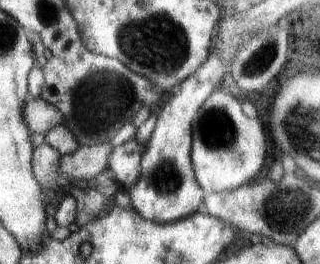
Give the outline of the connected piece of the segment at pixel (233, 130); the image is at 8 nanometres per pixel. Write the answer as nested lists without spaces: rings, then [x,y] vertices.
[[[225,87],[218,88],[206,100],[193,122],[194,175],[203,191],[223,192],[253,184],[263,169],[265,153],[267,143],[261,125],[241,111],[239,101],[225,93]]]

